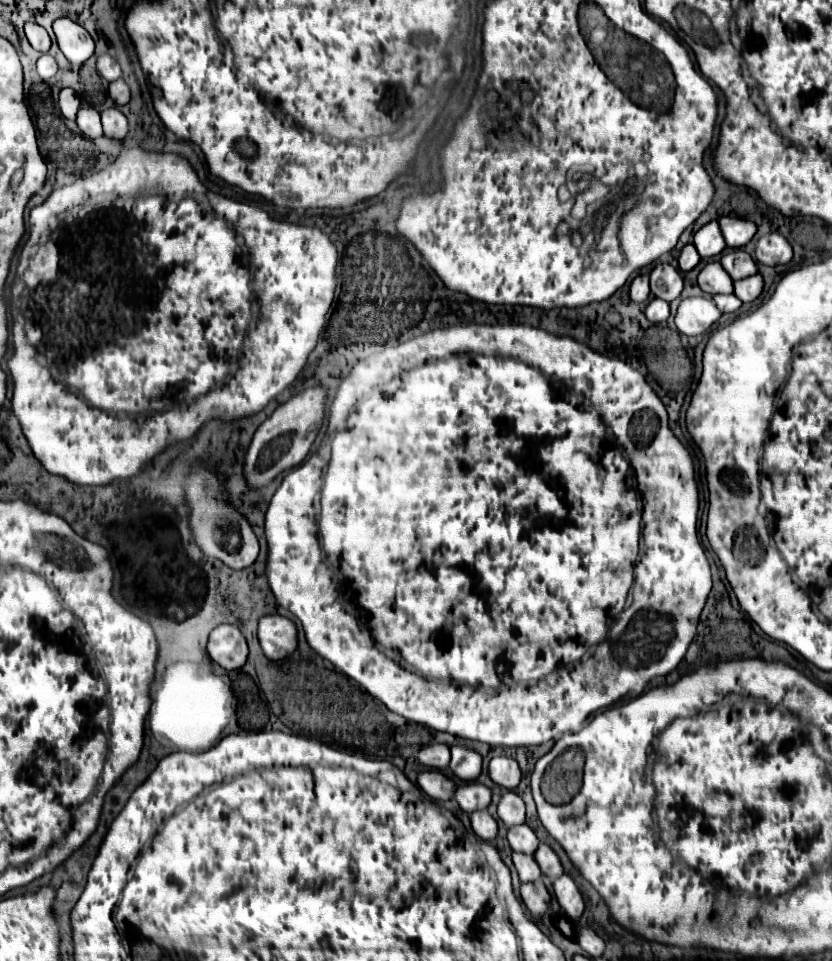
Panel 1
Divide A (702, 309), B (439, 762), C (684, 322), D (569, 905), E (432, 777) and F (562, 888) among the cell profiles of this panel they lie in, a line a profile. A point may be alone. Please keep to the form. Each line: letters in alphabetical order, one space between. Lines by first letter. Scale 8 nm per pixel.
A C
B
D F
E

